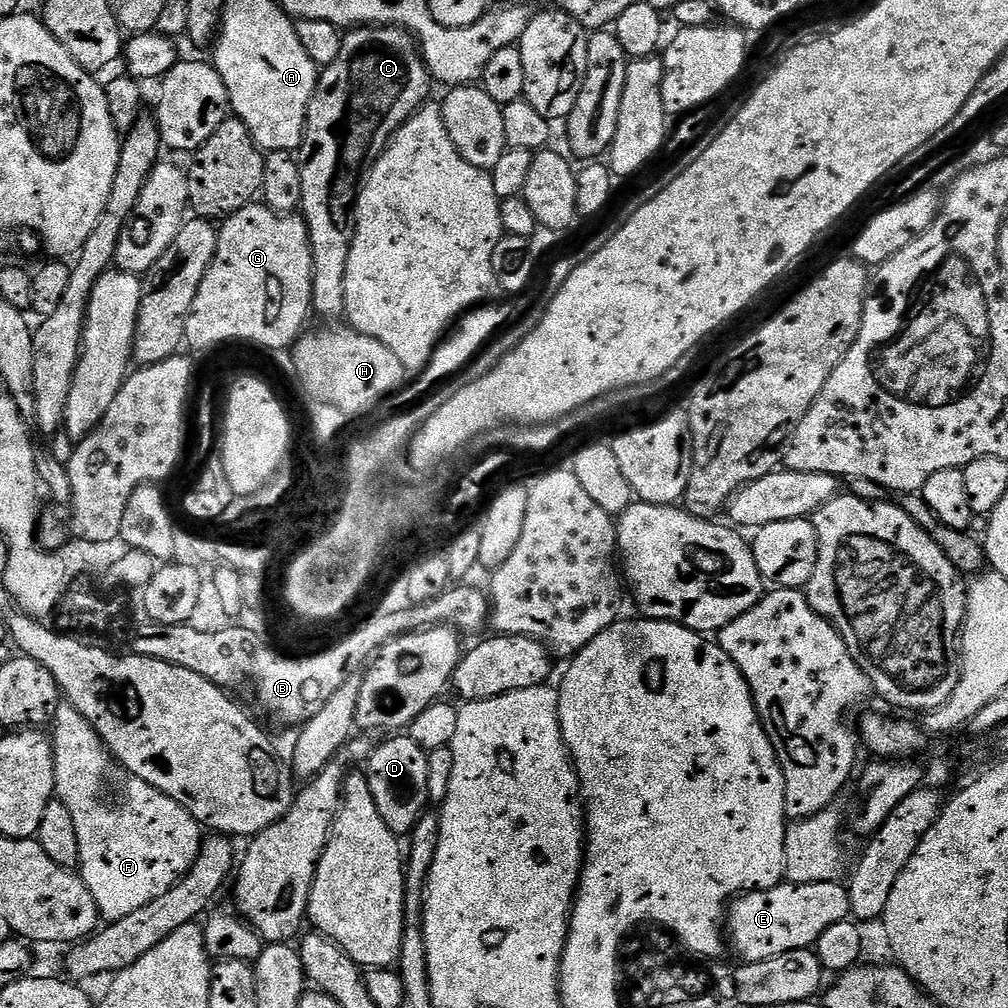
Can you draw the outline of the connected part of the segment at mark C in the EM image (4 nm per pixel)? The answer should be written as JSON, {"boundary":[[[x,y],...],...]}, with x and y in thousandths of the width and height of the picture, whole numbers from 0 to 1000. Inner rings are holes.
{"boundary":[[[358,26],[340,33],[341,41],[339,50],[335,50],[335,58],[324,64],[316,72],[313,88],[310,94],[310,100],[306,106],[306,120],[302,123],[302,141],[296,148],[296,158],[298,160],[298,172],[300,173],[300,196],[298,197],[298,206],[306,231],[308,232],[308,244],[312,252],[312,280],[310,281],[310,309],[315,314],[317,313],[341,313],[341,301],[343,300],[343,256],[347,256],[347,244],[351,236],[351,228],[354,223],[351,221],[351,207],[353,196],[357,193],[357,184],[365,168],[381,152],[381,146],[387,141],[389,134],[400,125],[404,119],[412,113],[416,107],[421,106],[426,98],[425,90],[431,87],[431,80],[425,74],[425,67],[422,65],[418,53],[411,43],[410,37],[400,30],[390,30],[385,26]]]}

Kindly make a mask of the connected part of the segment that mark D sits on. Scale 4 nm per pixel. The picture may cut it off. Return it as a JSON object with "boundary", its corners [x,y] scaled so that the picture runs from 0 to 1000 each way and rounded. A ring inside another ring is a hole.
{"boundary":[[[393,728],[382,738],[374,737],[363,751],[363,769],[367,788],[371,788],[371,800],[379,808],[379,815],[395,831],[408,826],[417,811],[426,805],[425,793],[425,747],[412,738],[404,728]]]}

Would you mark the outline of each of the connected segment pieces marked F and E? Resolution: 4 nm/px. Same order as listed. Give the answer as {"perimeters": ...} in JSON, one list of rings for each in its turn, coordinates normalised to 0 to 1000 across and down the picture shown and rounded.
{"perimeters":[[[[61,696],[51,715],[50,733],[54,748],[55,793],[61,794],[73,813],[77,827],[79,855],[77,868],[83,874],[85,883],[93,887],[100,910],[110,915],[141,903],[153,891],[161,891],[192,859],[200,836],[200,818],[173,792],[161,788],[149,776],[122,765],[110,746],[103,741],[103,734],[93,724],[93,720],[73,700]]],[[[827,873],[799,877],[775,875],[764,883],[740,885],[725,894],[720,905],[720,933],[737,955],[747,956],[784,942],[806,940],[823,919],[844,909],[843,891],[836,876]]]]}

